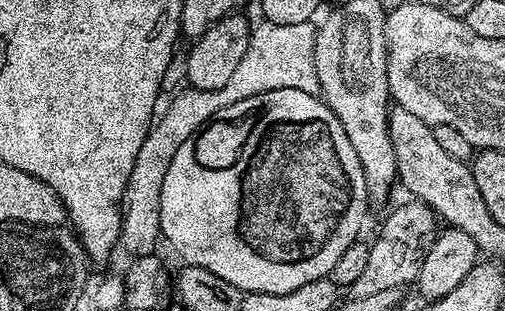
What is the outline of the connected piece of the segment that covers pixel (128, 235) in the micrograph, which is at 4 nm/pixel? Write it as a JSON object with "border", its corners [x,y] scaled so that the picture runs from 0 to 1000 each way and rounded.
{"border":[[[525,64],[513,74],[513,84],[509,74],[497,93],[491,167],[483,167],[467,232],[459,232],[444,283],[368,283],[347,299],[335,318],[337,344],[323,367],[319,357],[317,376],[289,428],[285,463],[277,463],[277,492],[269,498],[269,527],[261,527],[261,566],[253,566],[250,595],[238,791],[251,804],[253,820],[281,826],[315,801],[313,778],[321,765],[317,605],[325,605],[325,553],[333,553],[333,527],[341,527],[341,502],[349,502],[356,463],[364,463],[372,437],[398,418],[414,379],[436,360],[436,347],[451,347],[451,334],[491,322],[491,309],[515,309],[547,283],[586,283],[612,302],[632,299],[634,257],[626,238],[622,190],[622,132],[630,113],[624,74],[610,68],[602,77],[539,77]]]}

